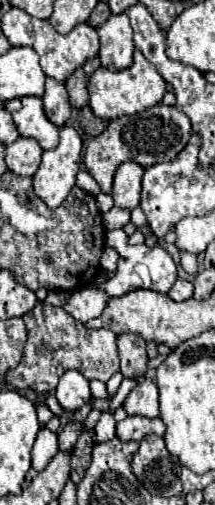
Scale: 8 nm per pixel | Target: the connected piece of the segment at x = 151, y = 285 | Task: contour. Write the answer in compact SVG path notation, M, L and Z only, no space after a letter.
M110 230L106 234L106 246L114 248L118 252L120 260L118 260L118 268L116 268L114 276L108 278L102 286L94 284L96 288L102 288L110 296L116 296L116 298L120 298L128 292L140 290L140 288L142 290L156 290L162 294L166 294L172 288L172 284L176 280L176 264L174 264L172 256L160 244L156 244L156 246L146 246L146 244L132 246L132 244L128 244L128 236L124 230Z

